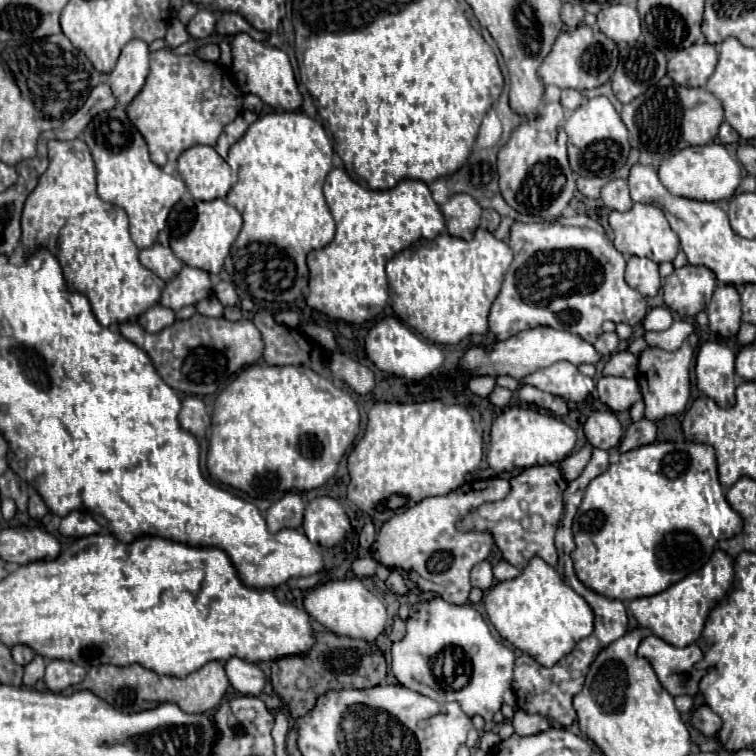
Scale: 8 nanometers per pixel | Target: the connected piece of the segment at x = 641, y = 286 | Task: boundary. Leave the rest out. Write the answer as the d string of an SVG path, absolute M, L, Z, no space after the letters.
M630 256L626 264L626 282L636 288L642 296L656 296L660 290L658 264L650 258Z

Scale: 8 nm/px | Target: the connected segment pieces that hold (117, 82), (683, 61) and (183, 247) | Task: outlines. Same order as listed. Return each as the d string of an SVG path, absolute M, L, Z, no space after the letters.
M130 40L122 48L118 64L110 74L110 88L116 102L128 106L144 88L148 72L148 44L142 40Z
M696 42L668 60L668 76L682 86L704 86L718 62L714 44Z
M188 192L182 196L182 200L172 208L168 216L170 248L174 250L174 254L186 266L194 266L210 274L218 274L222 270L224 258L228 256L230 246L236 240L240 228L242 228L242 214L234 206L226 204L220 198L212 202L202 202L190 198Z

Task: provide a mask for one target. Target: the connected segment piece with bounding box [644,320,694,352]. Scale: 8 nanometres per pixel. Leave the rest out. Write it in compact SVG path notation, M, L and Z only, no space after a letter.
M676 320L668 330L662 330L662 332L646 332L644 334L644 340L650 344L650 346L658 346L658 348L664 348L668 352L674 352L682 346L682 342L694 332L694 324L686 322L686 320Z

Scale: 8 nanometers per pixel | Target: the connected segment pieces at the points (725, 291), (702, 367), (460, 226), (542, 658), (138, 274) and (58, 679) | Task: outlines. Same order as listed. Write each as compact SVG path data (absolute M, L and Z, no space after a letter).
M724 284L714 290L712 302L706 308L710 318L710 330L720 338L734 338L740 328L742 310L740 310L740 294L734 286Z
M704 342L696 356L696 380L700 392L716 400L720 408L734 406L736 390L736 372L734 372L736 354L718 342Z
M454 194L446 204L440 206L440 210L446 218L446 228L452 236L464 240L470 240L474 236L474 230L478 228L480 222L482 208L472 196Z
M534 556L534 560L530 560L522 574L514 580L492 586L484 604L498 634L514 648L538 660L542 666L554 666L576 646L578 640L590 636L594 626L594 612L590 604L576 594L552 566L538 560L538 556Z
M50 140L50 166L38 186L26 198L21 215L24 256L44 248L52 252L68 282L68 288L90 300L102 326L120 324L146 312L160 300L164 282L138 260L138 246L130 238L128 214L104 202L96 192L96 166L84 140Z
M52 660L46 666L44 682L52 692L60 692L72 684L80 684L86 676L86 670L68 660Z

